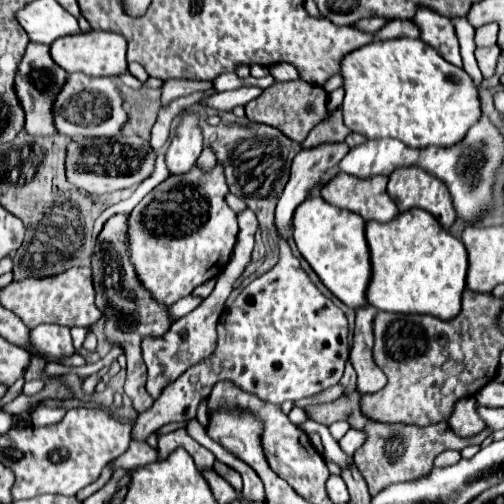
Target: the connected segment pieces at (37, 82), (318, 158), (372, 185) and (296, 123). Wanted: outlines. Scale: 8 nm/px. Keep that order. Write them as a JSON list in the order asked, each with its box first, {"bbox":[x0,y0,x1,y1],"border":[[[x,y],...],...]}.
[{"bbox":[16,44,68,138],"border":[[[28,44],[28,54],[24,54],[24,62],[20,62],[18,76],[16,76],[16,94],[24,106],[26,112],[26,132],[30,136],[38,138],[48,138],[54,136],[58,130],[54,126],[54,100],[62,86],[66,84],[68,74],[64,68],[60,68],[52,56],[50,56],[50,46],[44,44]]]},{"bbox":[276,142,348,238],"border":[[[322,142],[318,146],[312,146],[312,148],[302,148],[294,162],[292,162],[292,170],[290,170],[290,180],[278,200],[278,206],[276,206],[276,226],[278,226],[278,234],[282,234],[284,238],[288,238],[288,224],[296,212],[296,208],[306,200],[308,192],[320,182],[320,176],[328,170],[328,168],[336,168],[340,164],[340,160],[348,154],[348,146],[346,142]]]},{"bbox":[320,172,400,222],"border":[[[340,172],[336,180],[332,180],[322,188],[320,196],[336,208],[346,208],[356,212],[366,222],[368,220],[390,222],[400,214],[400,210],[388,196],[386,184],[388,184],[386,176],[360,180],[356,176]]]},{"bbox":[246,80,328,142],"border":[[[292,80],[292,82],[278,82],[272,84],[270,88],[266,88],[258,98],[254,98],[252,102],[248,102],[246,108],[246,116],[252,122],[262,122],[262,124],[270,124],[270,126],[278,126],[282,128],[284,134],[288,134],[292,140],[296,142],[304,142],[308,132],[326,118],[328,114],[328,94],[324,92],[324,88],[320,86],[312,86],[304,80]]]}]

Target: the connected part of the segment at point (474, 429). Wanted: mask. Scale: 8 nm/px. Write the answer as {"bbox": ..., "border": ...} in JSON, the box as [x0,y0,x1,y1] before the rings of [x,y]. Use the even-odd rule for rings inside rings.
{"bbox":[448,398,486,438],"border":[[[466,398],[456,402],[456,408],[454,408],[448,424],[450,424],[450,428],[452,428],[458,436],[462,436],[462,438],[476,436],[476,434],[480,434],[482,430],[486,430],[484,420],[480,420],[480,416],[476,416],[476,410],[474,410],[472,404],[466,404]]]}

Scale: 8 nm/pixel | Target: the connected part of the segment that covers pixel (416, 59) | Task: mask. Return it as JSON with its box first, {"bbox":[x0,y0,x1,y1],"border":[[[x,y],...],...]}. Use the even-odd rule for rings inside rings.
{"bbox":[344,40,482,148],"border":[[[422,40],[372,42],[344,58],[344,124],[366,138],[396,138],[412,148],[450,148],[482,118],[480,90],[458,66],[444,62]]]}

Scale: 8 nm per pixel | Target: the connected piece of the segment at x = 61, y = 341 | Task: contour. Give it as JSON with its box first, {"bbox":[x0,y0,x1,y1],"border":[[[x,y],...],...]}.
{"bbox":[28,324,76,362],"border":[[[40,324],[30,330],[28,344],[32,346],[28,348],[28,352],[36,358],[42,358],[44,362],[60,362],[76,354],[76,348],[70,338],[70,328],[66,326]]]}

